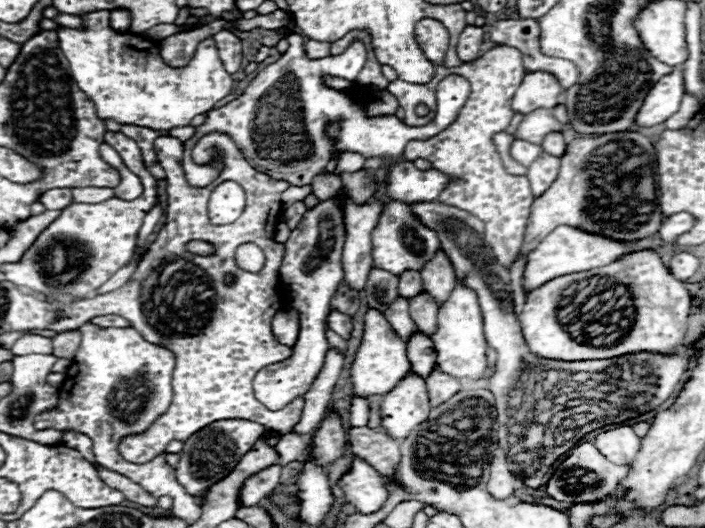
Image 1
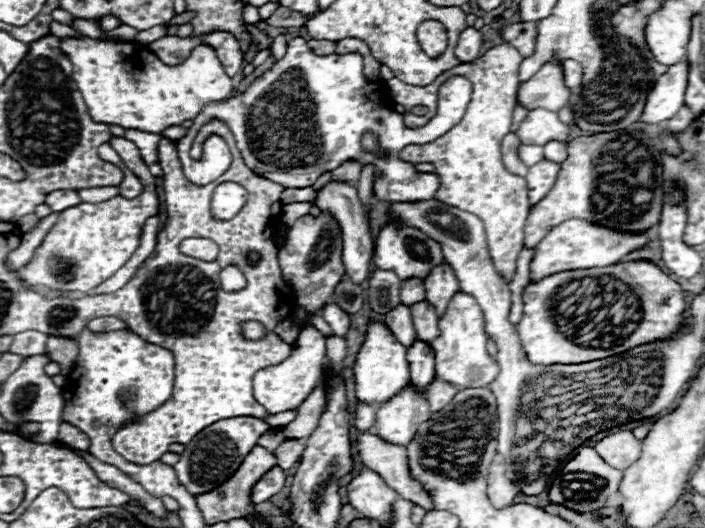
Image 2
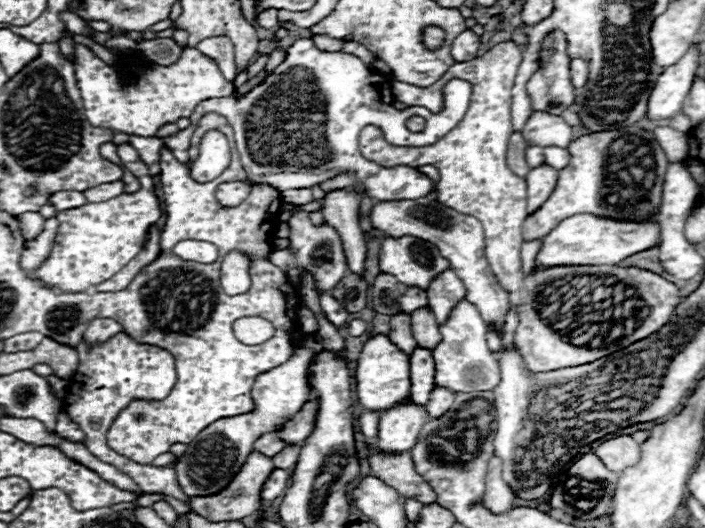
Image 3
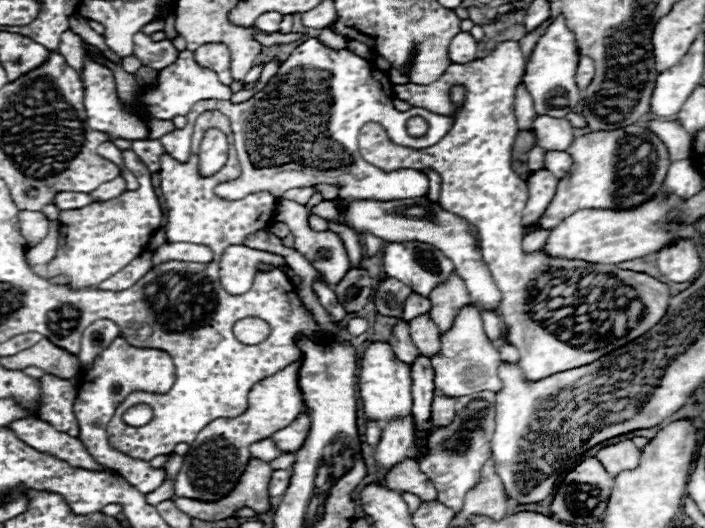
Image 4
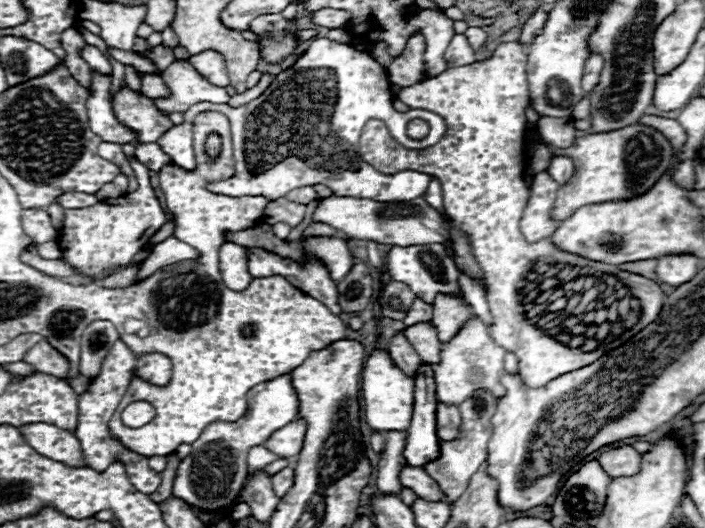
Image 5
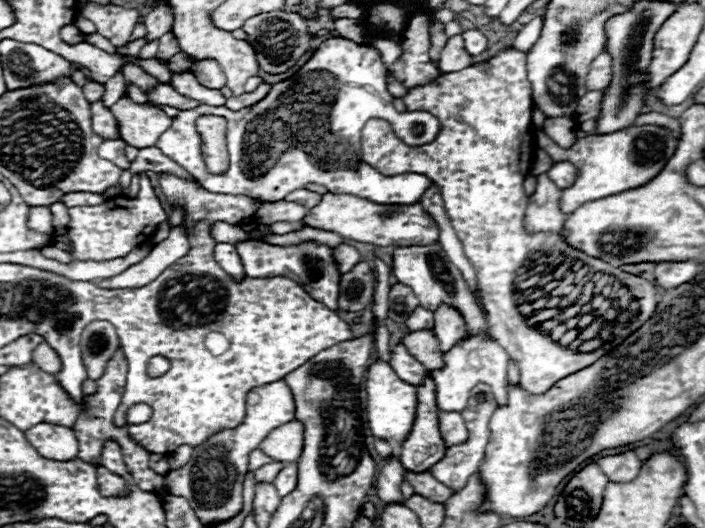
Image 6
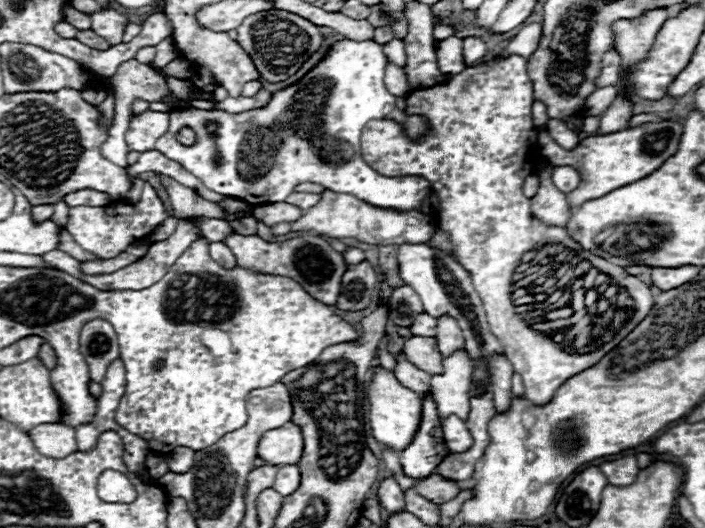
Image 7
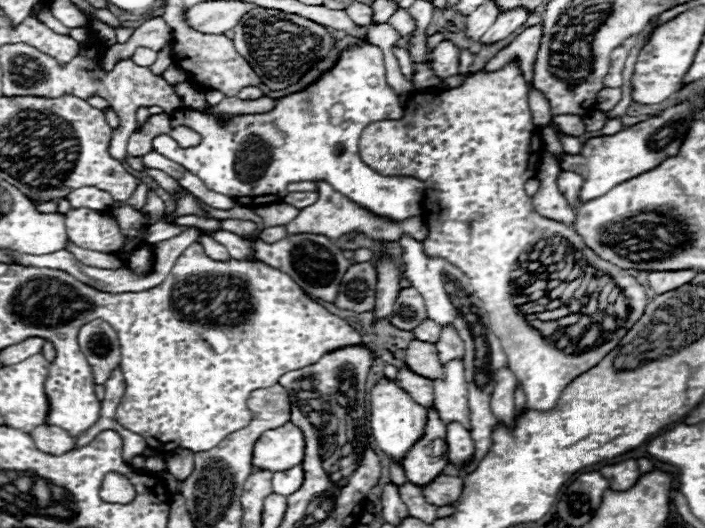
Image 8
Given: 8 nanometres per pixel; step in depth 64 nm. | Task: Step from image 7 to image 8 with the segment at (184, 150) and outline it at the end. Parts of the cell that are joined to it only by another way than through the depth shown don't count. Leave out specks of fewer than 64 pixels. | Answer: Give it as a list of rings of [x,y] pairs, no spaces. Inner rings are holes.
[[[366,44],[342,52],[338,64],[314,86],[300,94],[276,100],[276,108],[266,114],[236,116],[228,124],[218,124],[212,116],[178,108],[170,116],[170,126],[188,126],[200,134],[200,144],[182,148],[168,134],[154,138],[154,150],[196,174],[210,190],[234,198],[240,206],[258,208],[282,200],[288,182],[326,180],[336,192],[376,216],[402,222],[422,214],[426,186],[416,178],[386,178],[366,166],[358,152],[362,130],[370,122],[400,120],[404,108],[398,94],[388,86],[384,56],[378,46]]]

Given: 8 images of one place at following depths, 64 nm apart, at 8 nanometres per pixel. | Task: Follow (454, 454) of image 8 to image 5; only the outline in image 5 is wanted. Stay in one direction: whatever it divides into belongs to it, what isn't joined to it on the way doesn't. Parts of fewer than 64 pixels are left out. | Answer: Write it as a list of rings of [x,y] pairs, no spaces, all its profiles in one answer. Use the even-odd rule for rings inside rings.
[[[438,402],[436,406],[436,430],[438,430],[438,436],[442,440],[450,440],[450,438],[456,438],[458,436],[458,430],[460,430],[460,424],[462,424],[462,418],[460,418],[460,412],[456,406],[444,406]]]

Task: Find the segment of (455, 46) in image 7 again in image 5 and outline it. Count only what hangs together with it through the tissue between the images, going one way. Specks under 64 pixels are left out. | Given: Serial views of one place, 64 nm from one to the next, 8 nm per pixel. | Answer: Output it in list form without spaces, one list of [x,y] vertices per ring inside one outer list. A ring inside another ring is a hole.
[[[454,34],[450,40],[446,52],[444,52],[448,68],[458,68],[458,66],[468,66],[474,62],[474,50],[468,46],[468,40],[464,34]]]

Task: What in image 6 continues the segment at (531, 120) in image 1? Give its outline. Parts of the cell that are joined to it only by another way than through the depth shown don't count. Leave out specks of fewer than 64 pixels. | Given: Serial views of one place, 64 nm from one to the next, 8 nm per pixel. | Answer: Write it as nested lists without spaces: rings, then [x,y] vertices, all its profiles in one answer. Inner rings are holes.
[[[546,118],[542,130],[562,148],[570,148],[578,140],[578,128],[572,118]]]

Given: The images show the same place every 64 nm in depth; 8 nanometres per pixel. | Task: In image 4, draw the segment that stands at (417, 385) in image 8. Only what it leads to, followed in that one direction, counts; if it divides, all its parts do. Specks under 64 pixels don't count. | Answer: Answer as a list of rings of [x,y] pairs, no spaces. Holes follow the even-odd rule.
[[[400,320],[394,330],[392,330],[392,336],[390,336],[390,346],[396,354],[396,358],[400,358],[404,364],[412,366],[414,360],[420,356],[418,354],[418,348],[414,346],[414,342],[410,340],[410,326],[408,322]]]

